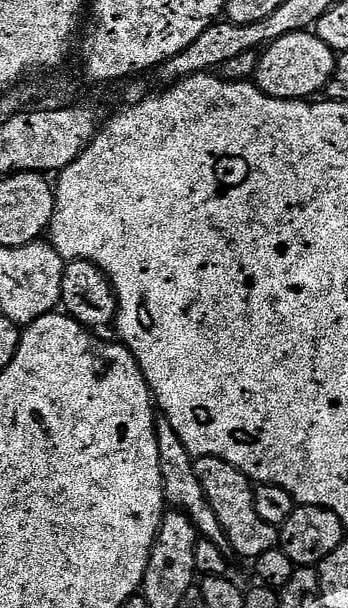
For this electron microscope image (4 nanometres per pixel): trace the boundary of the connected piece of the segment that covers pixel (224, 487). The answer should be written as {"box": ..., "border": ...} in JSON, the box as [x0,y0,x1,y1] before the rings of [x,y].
{"box":[195,454,280,558],"border":[[[200,454],[195,457],[198,482],[202,482],[202,490],[214,510],[218,514],[218,522],[222,522],[222,530],[230,542],[233,553],[238,557],[255,558],[266,554],[266,550],[277,547],[280,542],[278,529],[262,522],[254,510],[254,484],[244,473],[239,472],[230,462],[222,458],[214,458],[210,454]]]}

